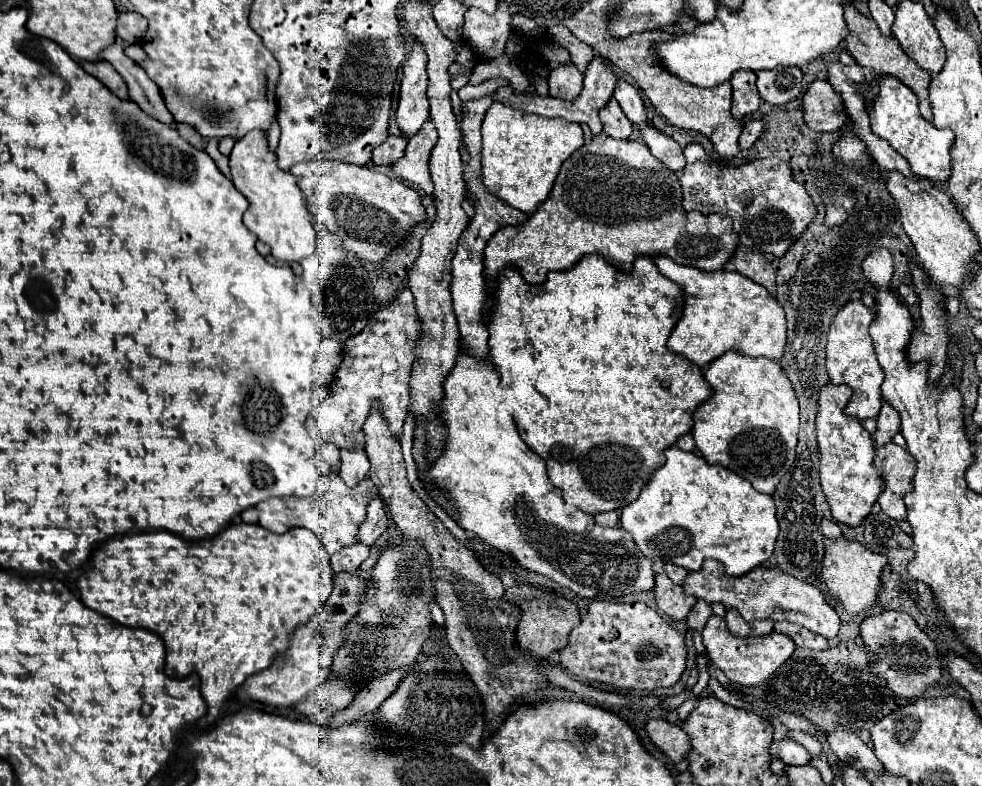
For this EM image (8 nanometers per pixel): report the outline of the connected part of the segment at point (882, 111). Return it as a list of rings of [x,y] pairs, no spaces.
[[[884,75],[878,79],[880,93],[874,97],[872,107],[868,111],[872,131],[886,139],[902,157],[908,159],[910,169],[914,175],[932,179],[932,181],[946,181],[950,177],[950,151],[954,145],[954,133],[950,129],[936,129],[928,123],[918,111],[918,97],[910,87],[906,87],[900,79],[892,75]]]

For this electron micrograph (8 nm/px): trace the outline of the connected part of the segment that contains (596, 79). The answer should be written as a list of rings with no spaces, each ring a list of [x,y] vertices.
[[[596,55],[586,73],[584,73],[584,89],[582,93],[574,99],[574,101],[560,101],[560,99],[554,99],[554,97],[540,97],[540,95],[528,95],[528,93],[514,93],[514,89],[510,87],[500,87],[492,99],[494,101],[502,101],[506,105],[512,105],[520,111],[528,111],[528,113],[538,113],[542,117],[562,117],[566,121],[576,121],[576,123],[586,123],[592,131],[592,135],[600,135],[602,133],[602,123],[598,119],[598,111],[610,101],[612,93],[614,93],[614,87],[616,87],[616,75],[612,73],[612,67],[600,57]]]

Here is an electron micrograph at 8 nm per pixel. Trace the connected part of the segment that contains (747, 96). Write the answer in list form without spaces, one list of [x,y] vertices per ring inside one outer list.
[[[736,71],[730,79],[732,83],[732,117],[742,119],[748,113],[754,113],[760,105],[760,95],[756,91],[756,73]]]

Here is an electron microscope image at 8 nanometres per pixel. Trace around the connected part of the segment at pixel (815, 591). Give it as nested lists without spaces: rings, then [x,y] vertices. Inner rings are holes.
[[[706,559],[702,569],[696,573],[690,573],[688,579],[682,583],[682,587],[688,595],[694,595],[694,597],[704,599],[708,603],[718,601],[726,609],[730,609],[730,607],[738,609],[740,615],[744,617],[744,621],[762,621],[762,619],[790,621],[794,625],[804,625],[806,629],[810,629],[826,639],[832,639],[838,633],[840,617],[826,603],[820,589],[784,573],[782,569],[756,567],[740,577],[730,577],[724,573],[720,561]],[[782,611],[786,611],[786,613],[782,613]]]

